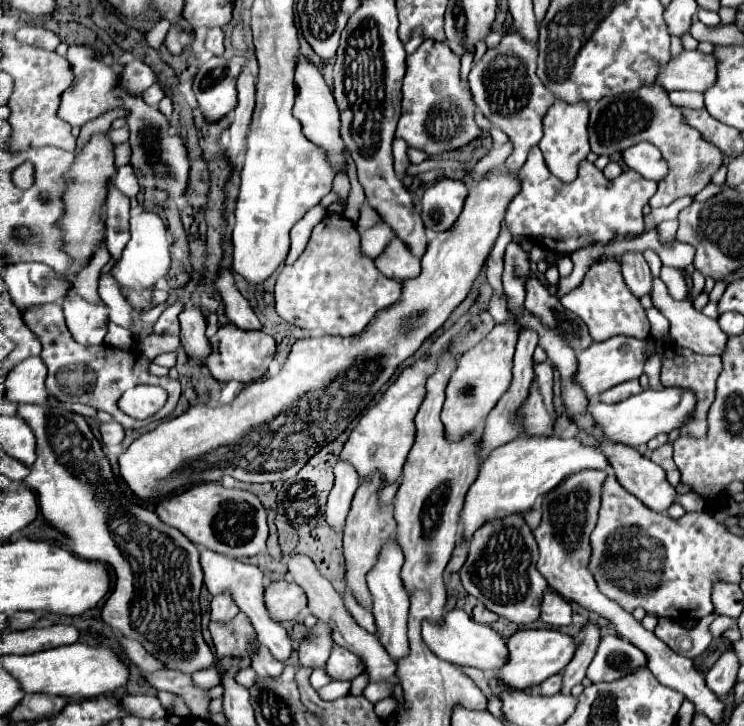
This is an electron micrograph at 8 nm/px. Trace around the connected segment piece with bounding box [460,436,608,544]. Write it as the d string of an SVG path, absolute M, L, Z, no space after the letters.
M520 436L496 448L482 462L476 482L466 492L464 510L460 514L460 538L468 544L472 540L472 534L488 520L512 514L526 514L528 510L534 508L534 502L540 494L548 494L570 474L586 468L608 470L608 458L590 446L582 446L576 438L562 440L554 436L550 438Z

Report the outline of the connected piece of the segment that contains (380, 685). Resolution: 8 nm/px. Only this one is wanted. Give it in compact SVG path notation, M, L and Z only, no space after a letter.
M374 682L374 684L368 684L362 694L364 694L364 698L368 698L372 704L376 704L378 700L390 696L390 688L392 688L392 686L390 686L388 682Z

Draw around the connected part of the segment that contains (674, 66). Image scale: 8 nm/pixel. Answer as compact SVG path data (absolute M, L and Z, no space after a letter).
M682 50L678 56L672 56L666 66L660 68L656 84L672 90L708 90L716 80L716 60L710 54L698 50Z

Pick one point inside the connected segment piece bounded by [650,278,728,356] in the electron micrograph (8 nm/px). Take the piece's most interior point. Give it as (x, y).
(691, 329)

